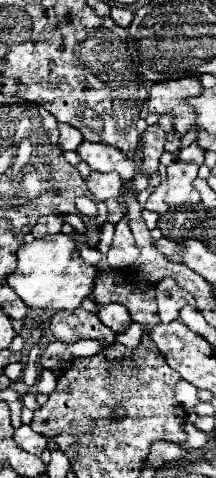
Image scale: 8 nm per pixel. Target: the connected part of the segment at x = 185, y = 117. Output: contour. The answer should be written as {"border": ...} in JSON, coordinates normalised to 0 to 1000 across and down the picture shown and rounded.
{"border":[[[833,167],[731,172],[694,184],[685,201],[685,234],[769,238],[796,234],[815,243],[806,268],[824,280],[861,280],[898,259],[898,226],[870,213],[880,184],[843,184]]]}

